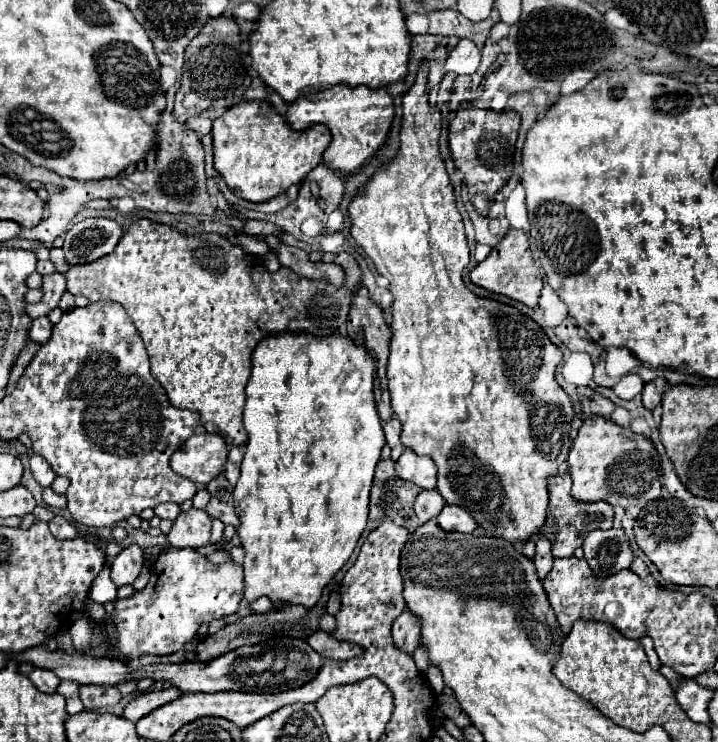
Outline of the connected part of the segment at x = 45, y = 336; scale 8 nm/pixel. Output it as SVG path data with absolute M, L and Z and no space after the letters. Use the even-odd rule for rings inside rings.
M39 317L33 321L29 337L35 343L47 343L51 339L51 329L53 329L53 323L49 321L49 317Z

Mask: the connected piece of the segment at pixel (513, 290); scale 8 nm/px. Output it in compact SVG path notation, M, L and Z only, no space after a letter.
M509 229L509 233L503 237L503 241L499 241L499 245L495 245L495 249L491 249L487 259L481 261L475 269L471 269L469 277L475 285L479 285L487 291L493 291L493 293L507 295L515 301L521 301L521 303L529 305L529 307L537 305L539 291L543 287L541 271L531 257L529 235L525 231L519 231L519 229Z

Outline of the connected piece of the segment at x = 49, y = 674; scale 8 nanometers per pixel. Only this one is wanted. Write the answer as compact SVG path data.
M35 667L33 673L29 675L29 679L43 693L55 693L55 687L59 685L59 677L51 669L39 669L39 667Z

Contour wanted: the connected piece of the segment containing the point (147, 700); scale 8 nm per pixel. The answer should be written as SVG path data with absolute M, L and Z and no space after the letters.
M169 687L169 689L159 689L159 691L145 691L139 697L135 697L133 701L127 703L127 707L123 709L123 717L129 721L137 721L143 715L151 713L153 709L173 701L175 697L179 697L181 691L177 687Z

